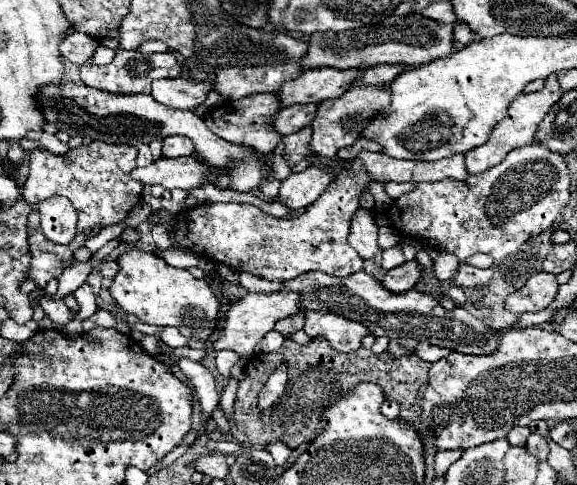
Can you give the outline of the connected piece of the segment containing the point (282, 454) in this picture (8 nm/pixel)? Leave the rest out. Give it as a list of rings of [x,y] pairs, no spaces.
[[[282,442],[270,444],[270,446],[268,446],[268,450],[270,450],[270,454],[274,456],[276,466],[284,466],[284,464],[286,464],[286,460],[288,460],[288,456],[292,454],[292,450],[290,450],[286,444],[282,444]]]

